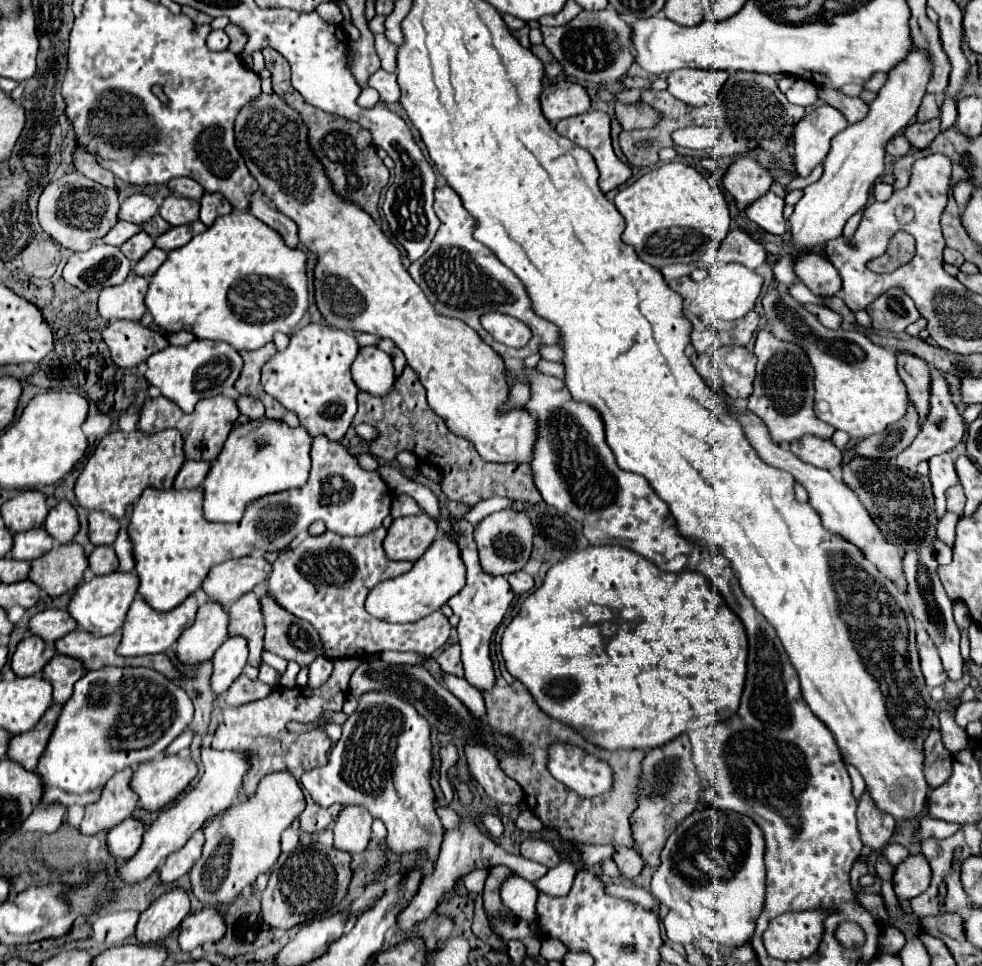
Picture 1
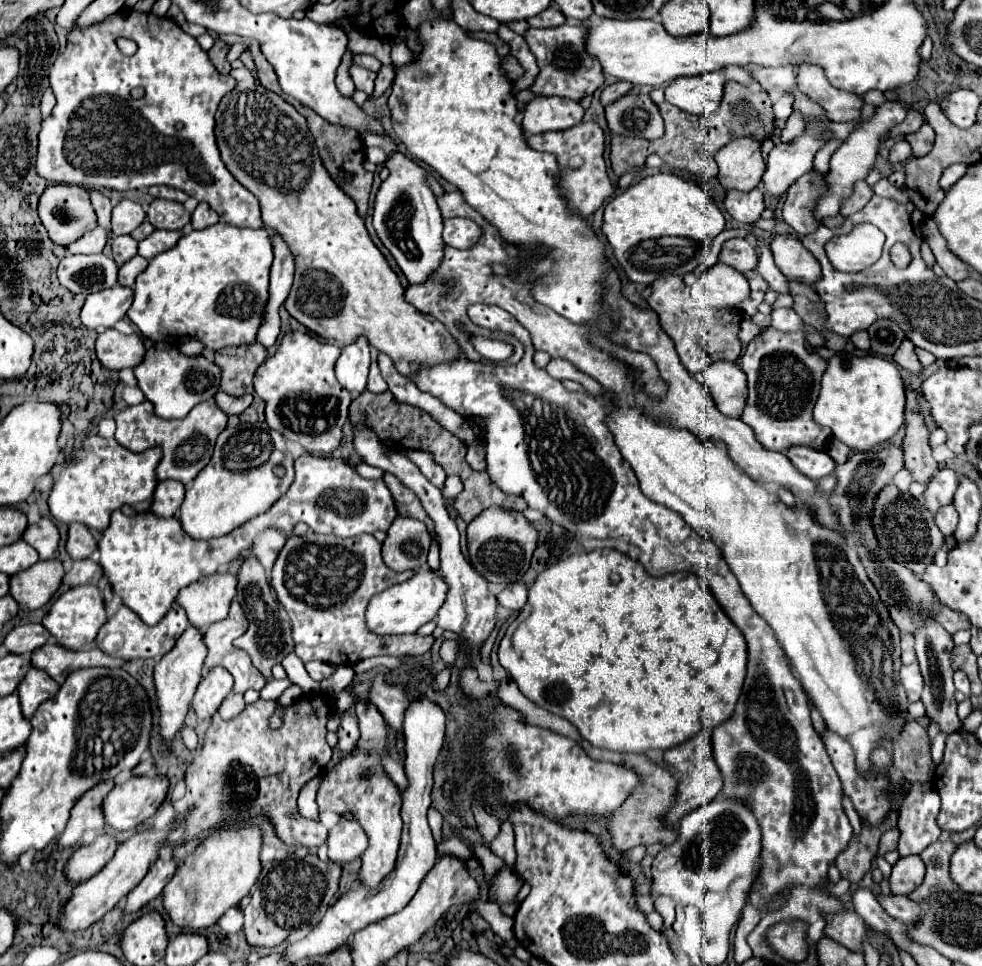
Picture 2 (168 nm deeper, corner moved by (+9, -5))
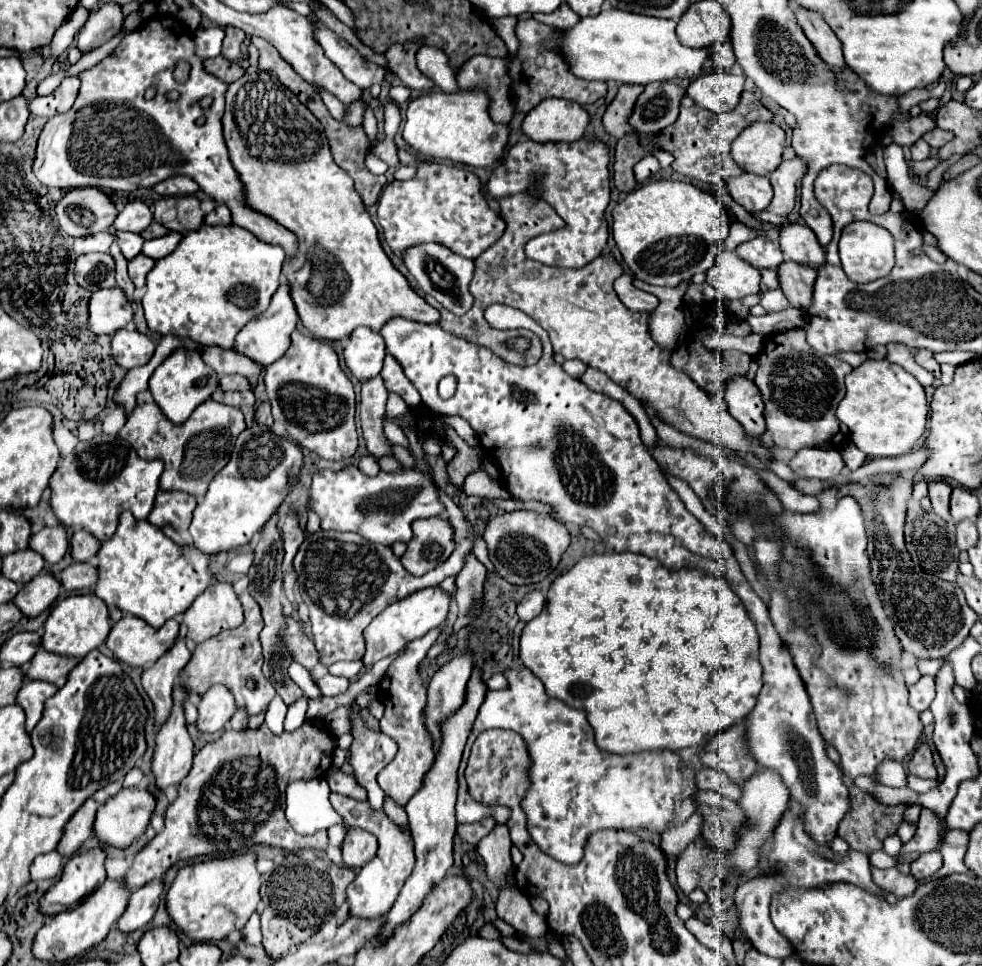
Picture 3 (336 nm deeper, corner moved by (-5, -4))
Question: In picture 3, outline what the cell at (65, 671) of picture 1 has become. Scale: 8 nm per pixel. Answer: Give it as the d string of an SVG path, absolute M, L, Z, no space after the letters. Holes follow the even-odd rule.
M32 680L28 684L22 686L22 690L18 692L18 704L24 708L26 712L26 730L32 732L32 728L38 724L38 720L42 718L42 708L44 702L56 692L58 688L50 682L44 680Z

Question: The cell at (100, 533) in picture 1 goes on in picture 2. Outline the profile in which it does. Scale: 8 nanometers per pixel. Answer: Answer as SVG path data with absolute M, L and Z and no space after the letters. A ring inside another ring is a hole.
M72 523L72 525L68 525L66 551L74 561L86 559L96 551L96 539L92 537L92 533L86 527L82 527L80 523Z

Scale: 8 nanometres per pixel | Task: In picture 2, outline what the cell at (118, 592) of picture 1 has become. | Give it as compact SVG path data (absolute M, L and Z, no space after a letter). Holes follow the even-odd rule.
M82 585L82 587L74 587L74 589L68 589L66 593L62 593L52 603L46 617L42 619L42 625L52 635L52 639L56 639L58 645L62 645L68 651L78 651L96 639L104 621L106 621L106 607L100 597L98 587L96 585Z

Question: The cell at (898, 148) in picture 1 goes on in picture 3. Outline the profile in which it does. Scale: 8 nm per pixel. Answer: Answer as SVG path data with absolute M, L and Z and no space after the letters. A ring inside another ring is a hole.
M920 138L916 144L910 146L910 152L912 152L912 160L926 160L932 154L932 148Z

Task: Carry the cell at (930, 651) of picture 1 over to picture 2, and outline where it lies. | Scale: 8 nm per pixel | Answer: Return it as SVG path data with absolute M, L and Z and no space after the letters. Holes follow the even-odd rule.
M912 663L912 665L902 667L900 679L902 679L902 683L904 683L904 689L906 689L908 699L910 699L910 701L918 701L922 689L924 689L924 681L922 681L918 663Z

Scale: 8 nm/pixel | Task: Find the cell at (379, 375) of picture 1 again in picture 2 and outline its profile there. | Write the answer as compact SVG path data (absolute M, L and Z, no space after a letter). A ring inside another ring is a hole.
M358 337L354 343L342 347L342 353L336 361L336 379L344 389L362 393L366 389L368 371L370 371L368 341Z

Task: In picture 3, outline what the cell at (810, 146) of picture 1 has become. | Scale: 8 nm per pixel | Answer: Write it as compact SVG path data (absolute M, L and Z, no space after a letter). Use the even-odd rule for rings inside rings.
M794 156L792 160L782 160L780 166L770 174L770 182L774 186L774 198L762 214L754 214L760 220L784 224L788 214L794 208L796 202L796 184L804 178L808 164L802 162L800 156Z

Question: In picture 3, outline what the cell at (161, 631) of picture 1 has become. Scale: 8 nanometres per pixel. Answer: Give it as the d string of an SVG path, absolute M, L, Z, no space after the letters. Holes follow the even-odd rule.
M124 614L110 630L106 646L114 656L130 666L150 666L156 662L170 646L174 646L180 636L180 624L172 618L158 630L146 624L146 620Z

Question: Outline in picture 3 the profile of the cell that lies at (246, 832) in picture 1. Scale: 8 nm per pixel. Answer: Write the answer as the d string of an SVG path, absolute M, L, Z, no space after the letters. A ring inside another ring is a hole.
M254 852L196 862L180 868L166 894L166 908L188 938L198 942L220 940L230 932L244 928L250 914L260 904L260 884L262 874L256 868Z

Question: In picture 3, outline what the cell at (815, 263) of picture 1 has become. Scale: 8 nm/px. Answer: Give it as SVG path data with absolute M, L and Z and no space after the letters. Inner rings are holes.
M788 224L780 230L782 252L804 266L820 268L826 262L826 250L820 246L816 234L806 224Z

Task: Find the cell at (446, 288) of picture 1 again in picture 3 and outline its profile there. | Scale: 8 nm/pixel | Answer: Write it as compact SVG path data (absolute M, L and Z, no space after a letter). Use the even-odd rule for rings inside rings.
M486 192L486 196L500 204L500 216L506 222L506 234L500 238L500 242L490 246L474 260L474 276L470 280L474 304L464 316L448 312L432 296L424 298L430 306L440 310L442 330L472 342L472 338L486 334L486 306L500 302L522 308L550 334L550 342L556 354L562 354L564 358L578 358L590 368L608 374L608 378L620 384L628 394L640 402L646 402L664 424L704 442L726 446L736 452L752 452L762 464L776 460L774 448L760 444L756 438L750 438L744 426L728 414L718 398L706 394L686 372L670 364L672 352L658 346L650 334L652 312L634 312L622 304L612 284L618 276L624 274L624 270L610 250L604 250L598 258L594 258L594 262L588 262L576 270L534 262L524 254L526 242L544 232L564 228L564 220L558 218L558 214L546 202L532 202L528 194L492 198Z

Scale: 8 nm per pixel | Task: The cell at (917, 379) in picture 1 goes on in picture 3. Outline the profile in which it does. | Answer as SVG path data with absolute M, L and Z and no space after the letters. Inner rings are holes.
M928 480L928 496L932 500L932 508L938 516L942 516L944 520L950 520L950 514L948 514L948 500L950 500L950 492L952 492L952 486L944 480Z

